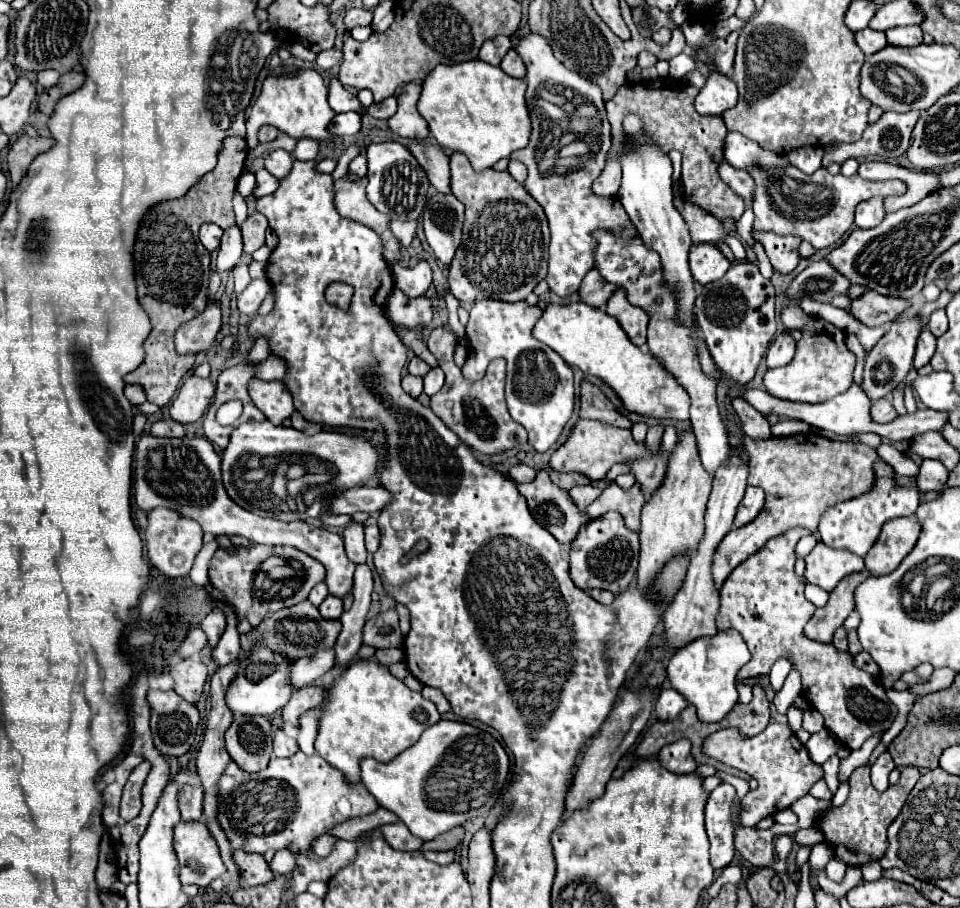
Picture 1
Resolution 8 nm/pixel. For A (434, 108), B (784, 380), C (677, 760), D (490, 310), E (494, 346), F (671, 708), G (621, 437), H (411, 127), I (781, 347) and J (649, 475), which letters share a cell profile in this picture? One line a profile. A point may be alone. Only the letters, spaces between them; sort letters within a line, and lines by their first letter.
A
B
C
D E
F
G J
H
I

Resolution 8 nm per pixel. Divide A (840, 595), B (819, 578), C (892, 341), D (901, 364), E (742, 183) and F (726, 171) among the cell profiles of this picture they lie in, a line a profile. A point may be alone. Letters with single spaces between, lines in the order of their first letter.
A
B
C D
E F

